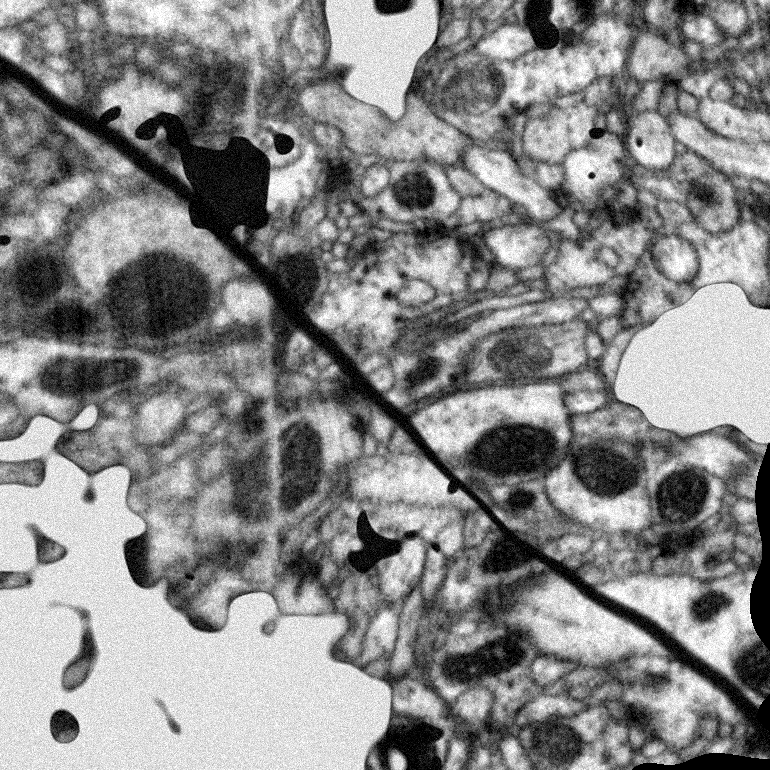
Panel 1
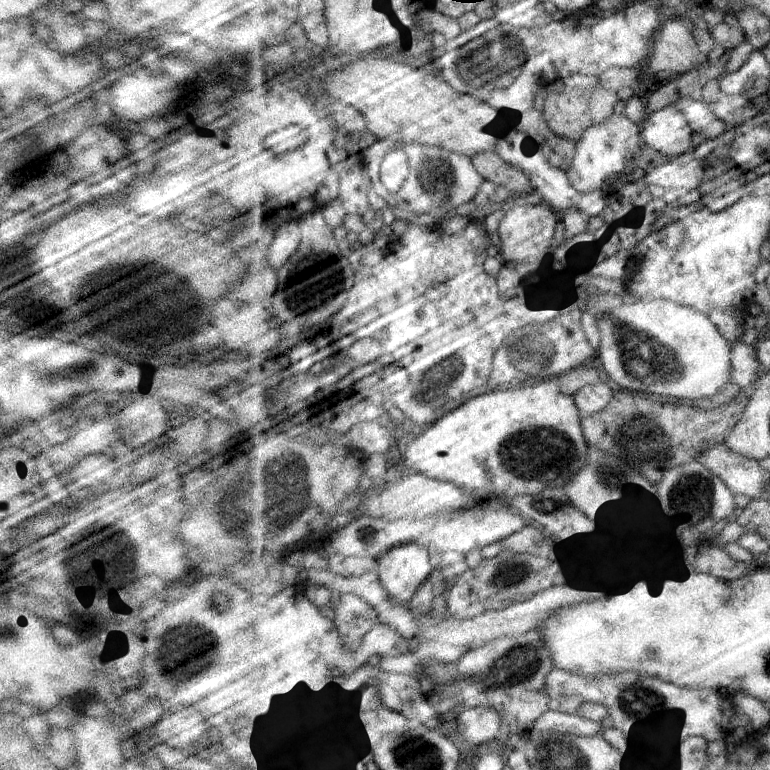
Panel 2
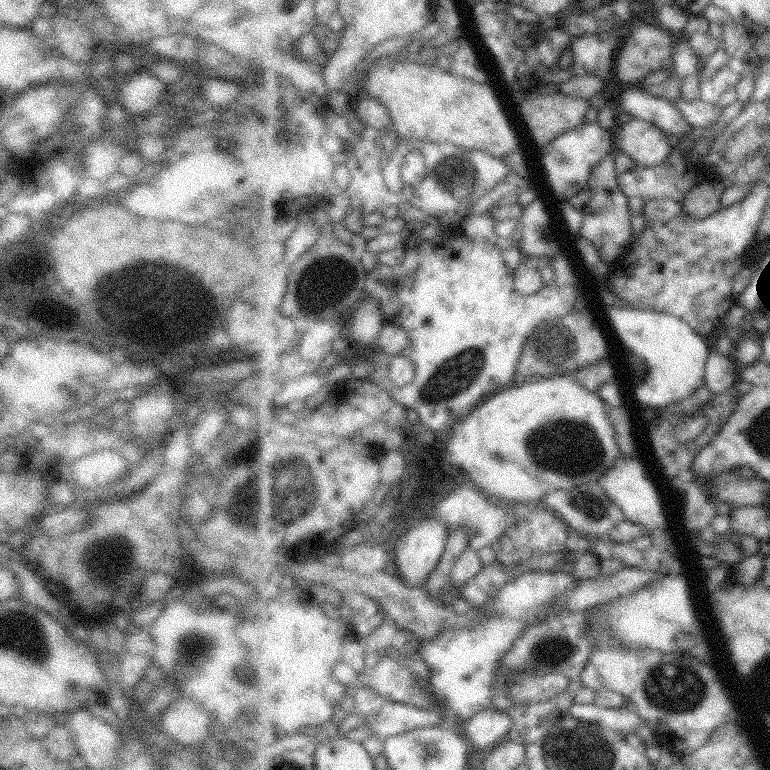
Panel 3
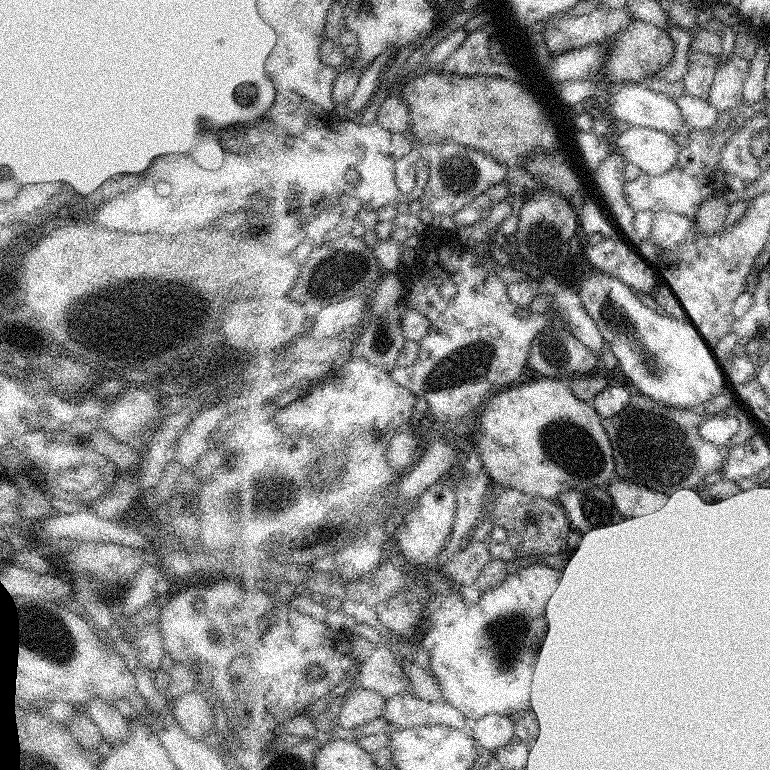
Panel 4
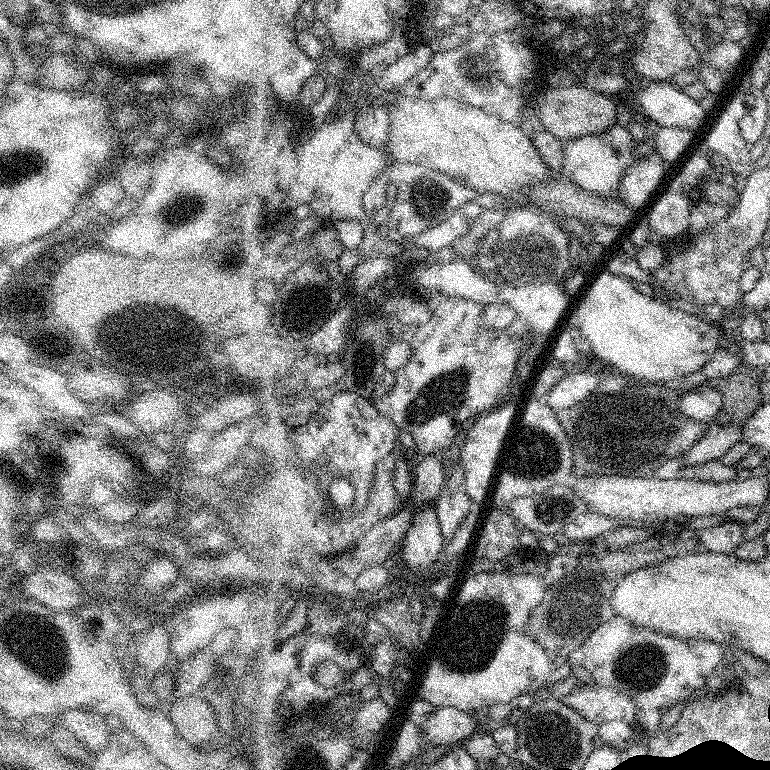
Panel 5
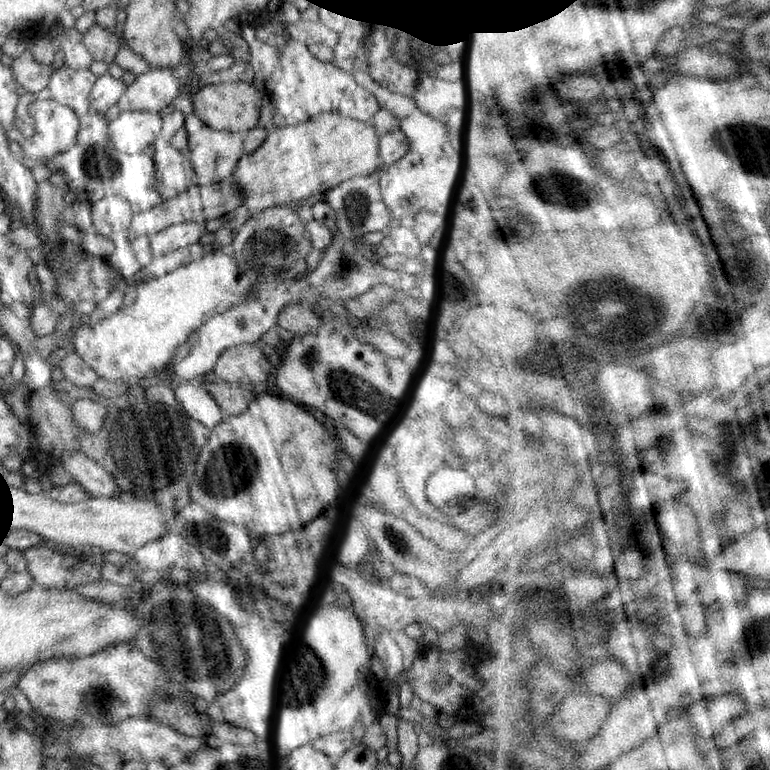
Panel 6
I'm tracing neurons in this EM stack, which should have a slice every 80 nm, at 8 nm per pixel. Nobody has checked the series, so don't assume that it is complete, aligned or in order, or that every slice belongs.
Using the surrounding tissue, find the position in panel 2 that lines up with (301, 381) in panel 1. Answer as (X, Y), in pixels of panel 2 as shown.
(290, 410)

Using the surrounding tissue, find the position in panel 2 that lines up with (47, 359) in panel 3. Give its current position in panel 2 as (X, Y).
(40, 362)

